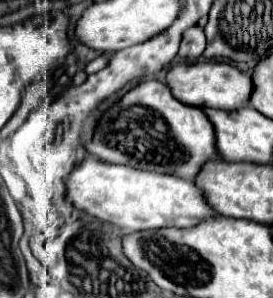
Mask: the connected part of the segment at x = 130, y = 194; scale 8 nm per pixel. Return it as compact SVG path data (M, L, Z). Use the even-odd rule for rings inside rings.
M88 157L66 179L68 199L86 213L106 219L120 229L134 233L144 229L162 227L194 227L206 219L218 215L208 203L206 193L192 181L182 181L174 175L158 175L148 171L134 171L132 167L120 167L102 163L96 157Z

